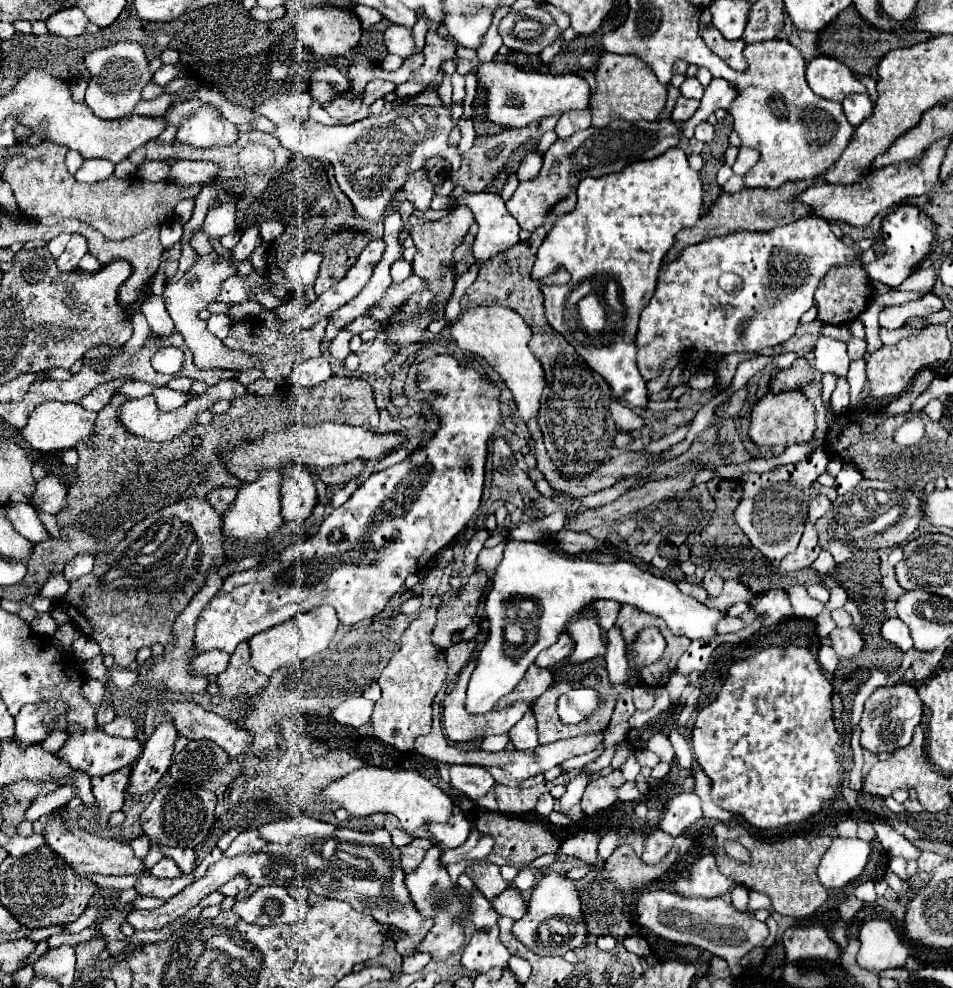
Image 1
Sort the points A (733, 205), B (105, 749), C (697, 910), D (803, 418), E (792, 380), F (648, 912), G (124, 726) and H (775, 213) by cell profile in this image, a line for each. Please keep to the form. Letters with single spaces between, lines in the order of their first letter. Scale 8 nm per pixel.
A H
B
C F
D
E
G

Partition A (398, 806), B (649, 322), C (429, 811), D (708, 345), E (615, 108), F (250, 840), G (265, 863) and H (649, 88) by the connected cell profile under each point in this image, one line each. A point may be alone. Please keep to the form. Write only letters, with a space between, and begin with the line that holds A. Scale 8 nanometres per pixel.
A C
B D
E H
F
G

